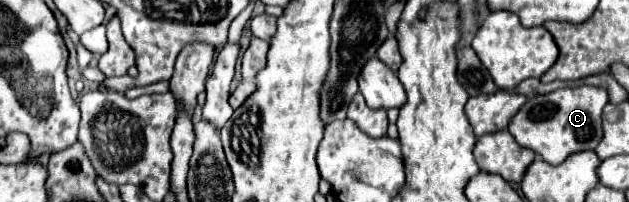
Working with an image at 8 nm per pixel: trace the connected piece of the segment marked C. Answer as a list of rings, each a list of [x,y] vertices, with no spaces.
[[[575,86],[535,96],[511,120],[509,132],[521,144],[531,148],[549,164],[561,164],[567,156],[581,150],[595,150],[603,138],[601,112],[607,104],[607,92],[599,86]]]

